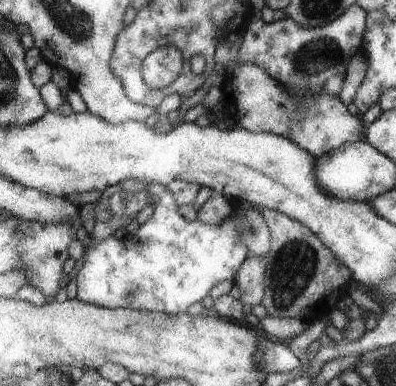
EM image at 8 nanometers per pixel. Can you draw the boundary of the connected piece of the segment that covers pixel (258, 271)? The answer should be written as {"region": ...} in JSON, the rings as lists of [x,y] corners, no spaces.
{"region":[[[262,257],[245,258],[242,262],[232,280],[240,293],[238,299],[241,304],[248,304],[251,308],[261,304],[264,289],[264,270]]]}

